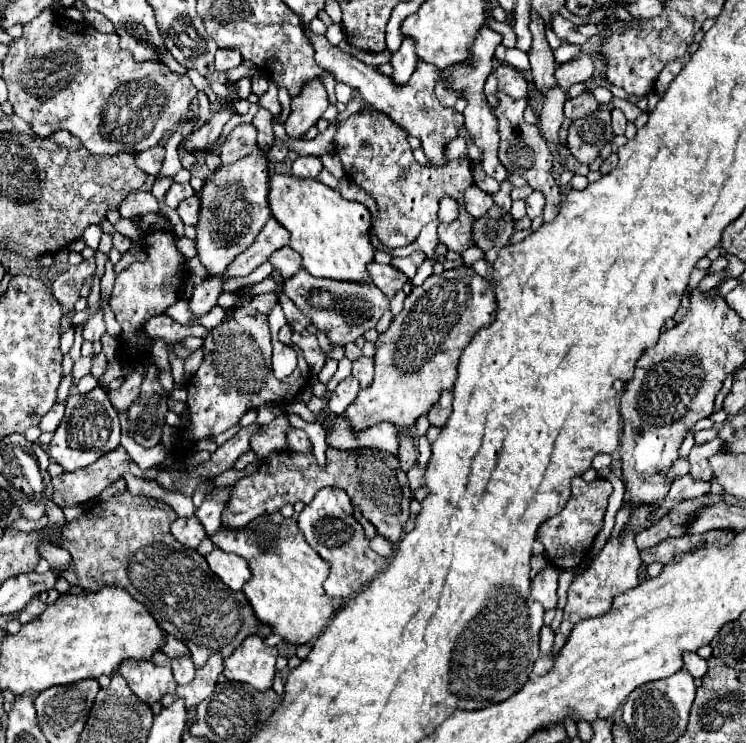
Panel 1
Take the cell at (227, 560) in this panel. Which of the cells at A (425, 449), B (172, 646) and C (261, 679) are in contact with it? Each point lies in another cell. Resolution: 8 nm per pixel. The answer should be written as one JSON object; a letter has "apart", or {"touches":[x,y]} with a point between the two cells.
{"A":"apart","B":"apart","C":"apart"}

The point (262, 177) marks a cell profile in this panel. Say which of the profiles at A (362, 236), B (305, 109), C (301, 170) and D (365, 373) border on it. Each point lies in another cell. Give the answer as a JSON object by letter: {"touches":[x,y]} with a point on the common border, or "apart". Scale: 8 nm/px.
{"A":{"touches":[267,196]},"B":"apart","C":"apart","D":"apart"}

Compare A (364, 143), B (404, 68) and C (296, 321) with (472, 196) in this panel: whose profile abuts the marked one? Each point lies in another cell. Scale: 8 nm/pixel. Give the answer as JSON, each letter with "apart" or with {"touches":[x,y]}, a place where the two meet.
{"A":{"touches":[464,202]},"B":"apart","C":"apart"}

